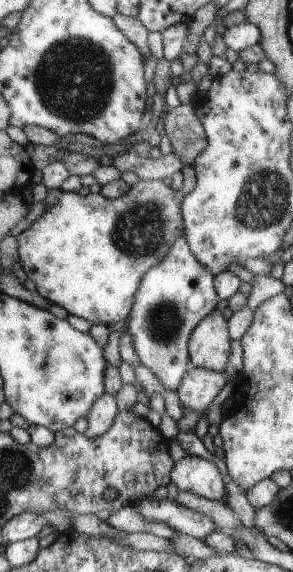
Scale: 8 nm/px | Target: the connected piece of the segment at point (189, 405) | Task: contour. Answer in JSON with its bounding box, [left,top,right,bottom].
[178,367,229,411]

